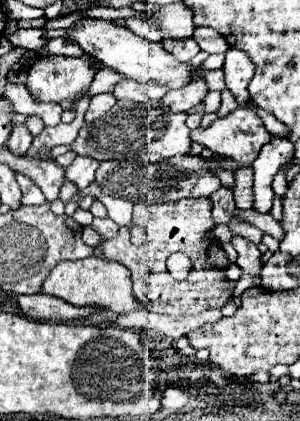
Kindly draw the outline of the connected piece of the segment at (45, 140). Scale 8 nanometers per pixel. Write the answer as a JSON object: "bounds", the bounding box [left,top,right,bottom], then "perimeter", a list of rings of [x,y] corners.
{"bounds":[33,98,90,149],"perimeter":[[[90,98],[80,99],[79,103],[75,103],[77,107],[77,117],[65,125],[65,123],[59,123],[57,127],[45,127],[43,133],[39,137],[33,139],[33,149],[43,149],[43,147],[55,147],[55,145],[71,145],[77,135],[79,135],[79,129],[85,125],[84,114],[87,111],[90,104]]]}

